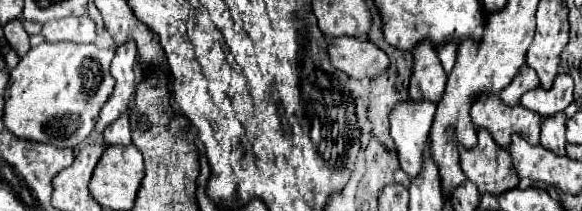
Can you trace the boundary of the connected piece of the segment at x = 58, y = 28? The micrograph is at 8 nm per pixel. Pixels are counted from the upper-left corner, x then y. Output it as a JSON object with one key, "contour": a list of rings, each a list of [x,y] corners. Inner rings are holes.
{"contour":[[[69,16],[55,22],[45,22],[41,34],[47,42],[89,44],[95,40],[95,24],[89,16]]]}

